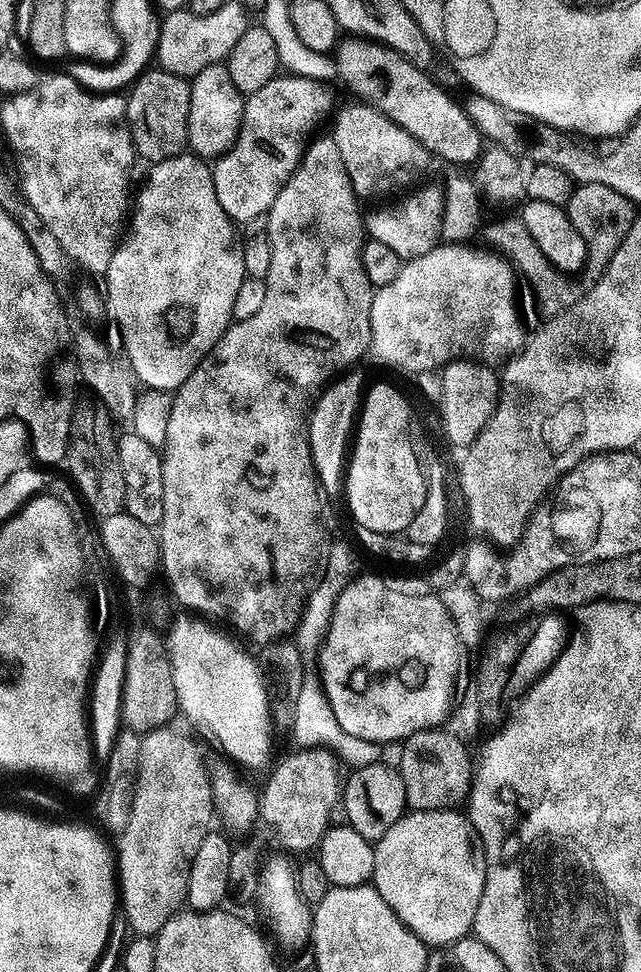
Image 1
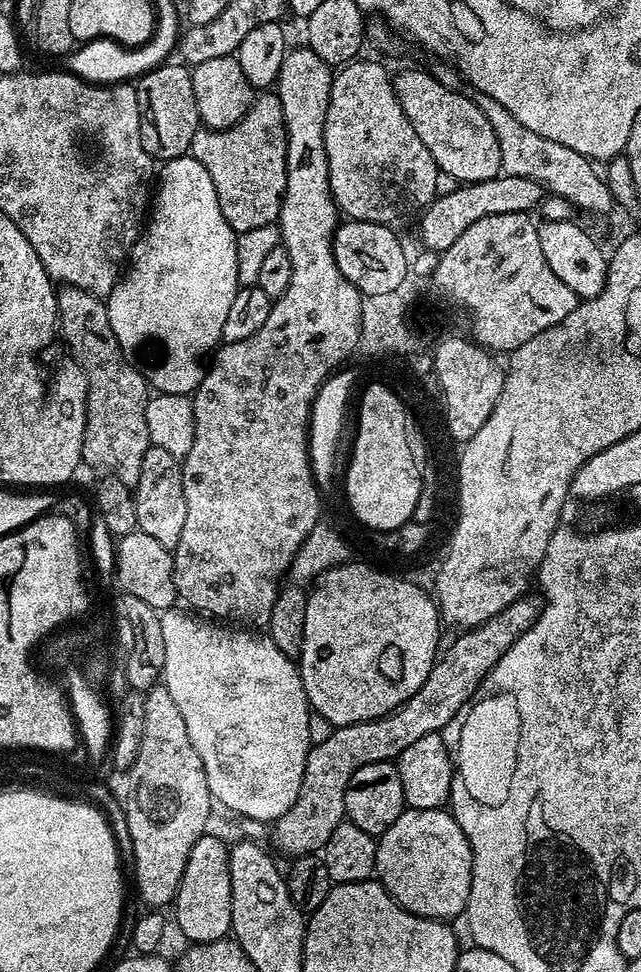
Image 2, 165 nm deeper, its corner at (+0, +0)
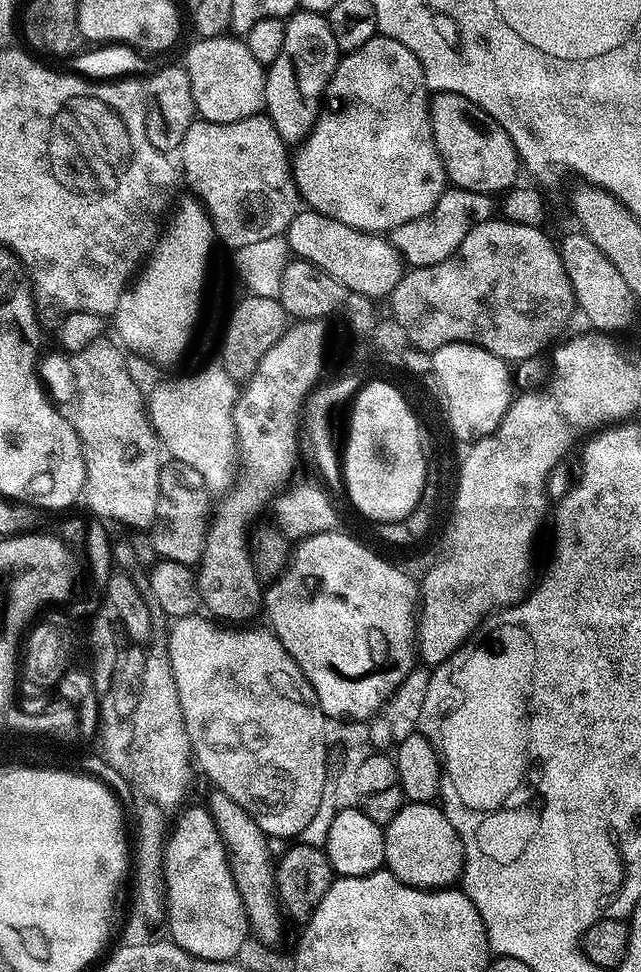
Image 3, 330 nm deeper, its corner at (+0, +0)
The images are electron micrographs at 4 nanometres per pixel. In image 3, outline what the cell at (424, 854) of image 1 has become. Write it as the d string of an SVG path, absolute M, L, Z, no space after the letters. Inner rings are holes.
M405 803L384 828L387 871L412 888L444 890L461 879L464 870L464 847L452 823L446 818L443 807L435 803Z

